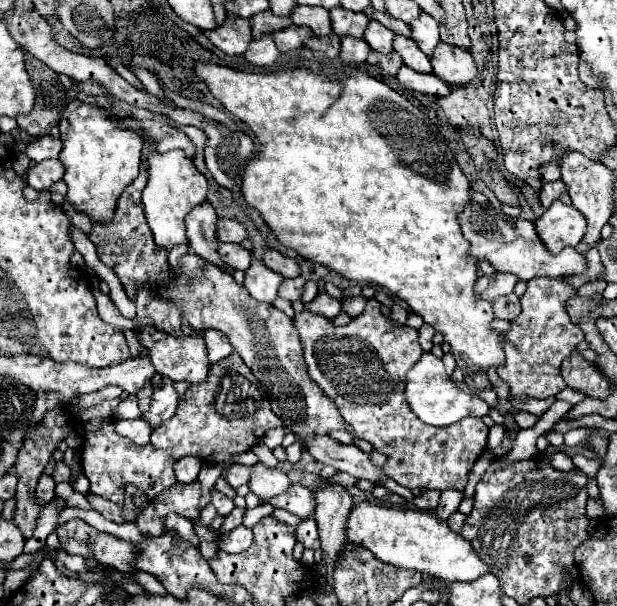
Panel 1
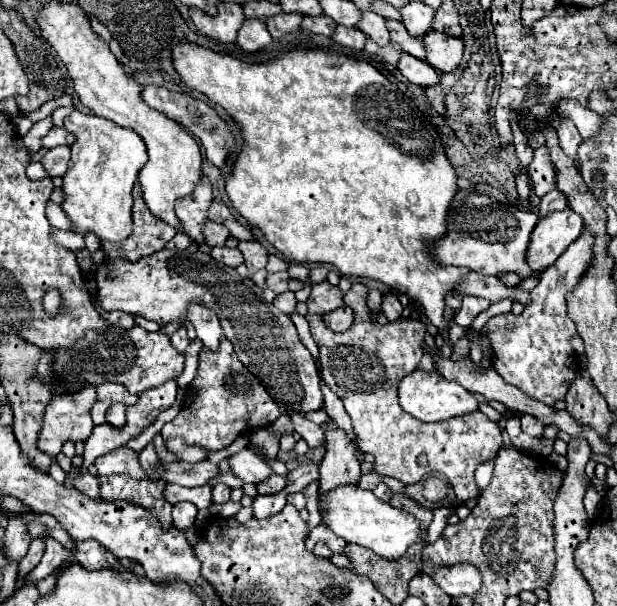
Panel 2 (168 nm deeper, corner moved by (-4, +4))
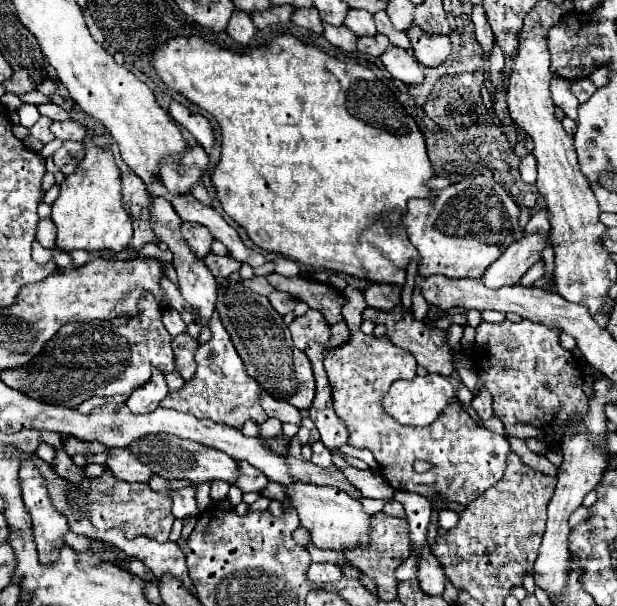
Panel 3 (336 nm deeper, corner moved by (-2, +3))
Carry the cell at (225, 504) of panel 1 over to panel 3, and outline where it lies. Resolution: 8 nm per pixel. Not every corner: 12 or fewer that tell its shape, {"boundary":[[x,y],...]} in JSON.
{"boundary":[[210,484],[210,498],[214,502],[224,500],[230,484]]}

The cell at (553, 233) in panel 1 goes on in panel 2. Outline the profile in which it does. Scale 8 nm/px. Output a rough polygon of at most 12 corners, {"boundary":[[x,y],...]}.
{"boundary":[[570,207],[542,217],[532,231],[528,265],[552,265],[582,235]]}

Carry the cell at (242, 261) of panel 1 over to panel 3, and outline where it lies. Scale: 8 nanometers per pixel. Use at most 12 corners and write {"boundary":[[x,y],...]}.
{"boundary":[[208,254],[204,264],[216,280],[238,272],[240,262],[230,256]]}

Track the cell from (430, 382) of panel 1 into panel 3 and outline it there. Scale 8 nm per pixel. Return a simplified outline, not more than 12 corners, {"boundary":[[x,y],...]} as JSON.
{"boundary":[[440,374],[398,380],[382,398],[390,418],[428,426],[454,388]]}

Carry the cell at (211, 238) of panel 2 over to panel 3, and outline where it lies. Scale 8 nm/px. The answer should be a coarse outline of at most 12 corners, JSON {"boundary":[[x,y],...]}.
{"boundary":[[182,222],[182,238],[190,250],[204,258],[210,254],[208,228]]}

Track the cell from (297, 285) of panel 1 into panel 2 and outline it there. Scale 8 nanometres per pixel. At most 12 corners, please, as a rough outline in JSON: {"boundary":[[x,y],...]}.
{"boundary":[[288,273],[268,275],[266,283],[276,295],[290,291]]}

